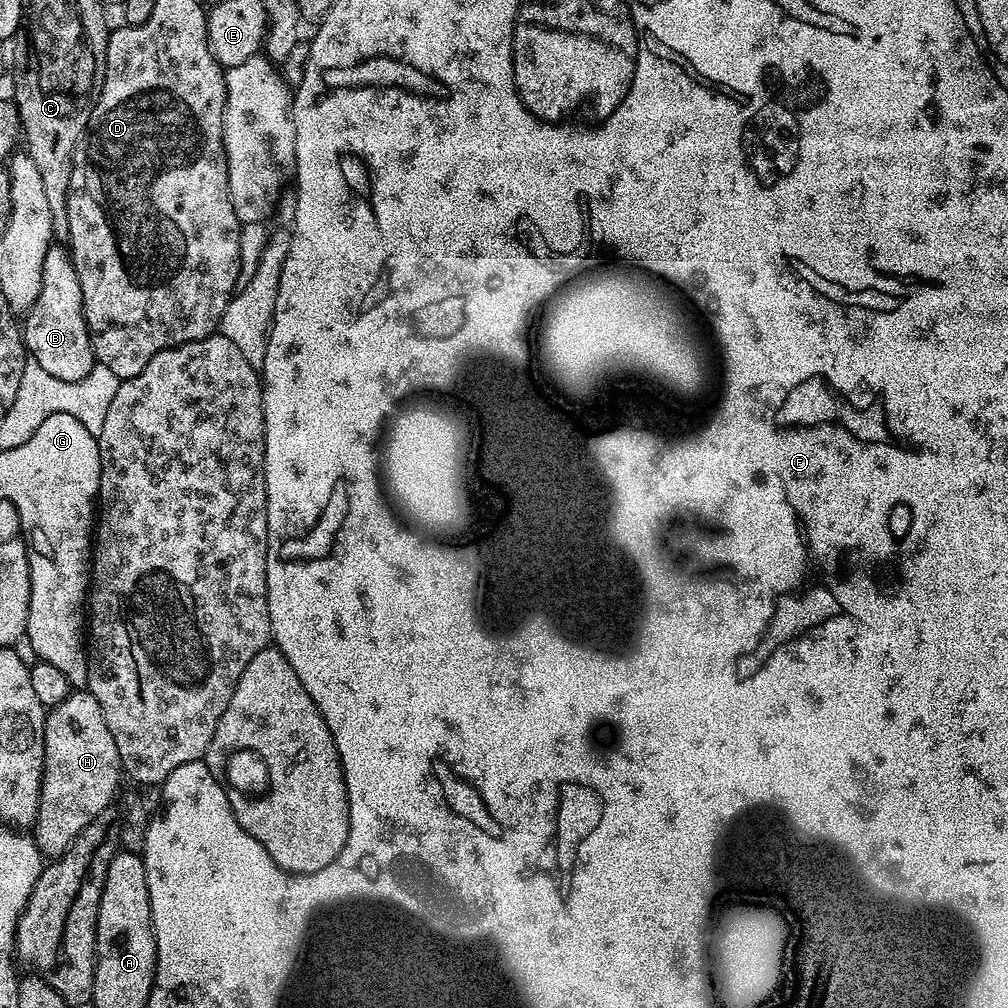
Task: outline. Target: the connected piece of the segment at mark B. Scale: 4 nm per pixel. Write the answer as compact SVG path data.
M49 246L46 258L42 262L42 290L38 290L38 298L28 309L22 320L22 339L27 355L46 370L46 374L54 374L54 378L62 378L62 382L78 382L85 380L92 373L94 357L92 343L84 317L82 302L82 286L78 286L78 274L74 270L74 262L67 247Z

